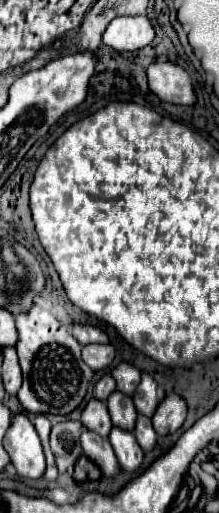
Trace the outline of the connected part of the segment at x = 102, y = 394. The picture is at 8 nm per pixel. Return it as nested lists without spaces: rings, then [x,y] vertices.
[[[106,373],[106,375],[102,375],[102,377],[98,379],[98,383],[94,385],[94,397],[104,401],[114,389],[116,389],[116,381],[114,381],[114,377],[112,377],[110,373]]]

